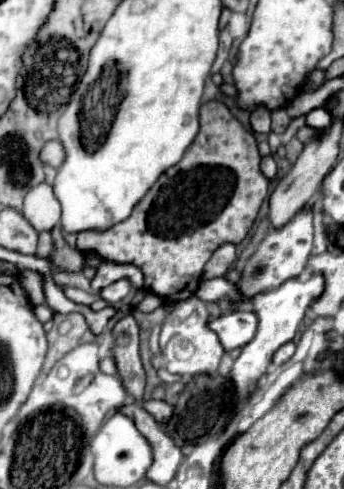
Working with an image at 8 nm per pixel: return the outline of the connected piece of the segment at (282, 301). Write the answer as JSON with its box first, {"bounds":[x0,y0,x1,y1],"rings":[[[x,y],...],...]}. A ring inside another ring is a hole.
{"bounds":[229,274,325,402],"rings":[[[311,274],[307,280],[291,278],[291,280],[283,282],[283,286],[279,286],[275,290],[269,290],[265,294],[259,294],[259,296],[255,296],[251,300],[253,306],[255,306],[255,314],[259,318],[257,334],[255,334],[255,338],[249,344],[243,346],[241,356],[235,360],[235,364],[233,364],[231,372],[229,372],[229,378],[235,384],[237,402],[243,402],[247,398],[247,394],[249,394],[249,384],[253,384],[255,380],[259,380],[265,374],[265,370],[267,370],[267,366],[269,366],[275,350],[279,346],[283,346],[285,342],[293,340],[293,336],[295,336],[295,332],[297,332],[297,328],[299,328],[299,324],[301,324],[307,308],[315,300],[321,298],[323,290],[325,290],[325,278],[323,278],[323,274]]]}

